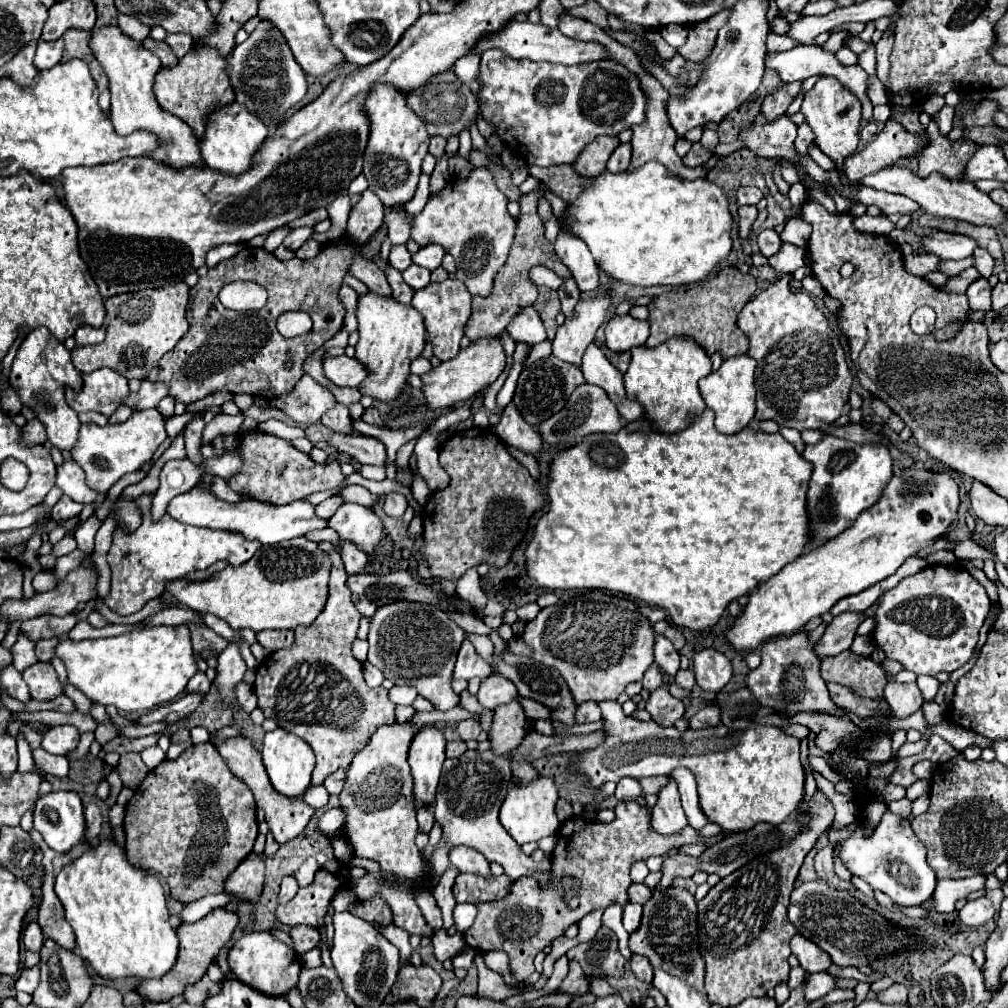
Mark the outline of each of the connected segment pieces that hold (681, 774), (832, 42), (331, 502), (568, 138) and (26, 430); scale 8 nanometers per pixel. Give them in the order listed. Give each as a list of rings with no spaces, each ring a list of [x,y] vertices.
[[[679,768],[679,770],[673,770],[671,776],[675,778],[675,782],[679,784],[679,792],[681,792],[681,804],[683,804],[683,810],[685,810],[685,816],[689,820],[689,826],[693,826],[695,830],[701,830],[709,820],[705,816],[705,812],[701,810],[701,804],[699,804],[699,798],[697,798],[697,784],[695,784],[695,778],[691,772]]]
[[[846,29],[839,32],[833,32],[833,34],[831,34],[831,38],[829,38],[821,48],[823,48],[823,50],[827,50],[827,52],[831,52],[831,54],[837,54],[837,50],[843,46],[843,38],[849,35],[850,32]]]
[[[331,496],[331,498],[327,498],[327,500],[323,500],[321,504],[315,506],[315,514],[319,518],[323,518],[323,520],[329,520],[341,504],[343,504],[343,498],[341,496]]]
[[[499,48],[481,54],[481,112],[495,126],[495,134],[511,148],[511,152],[531,166],[547,168],[551,164],[575,162],[579,152],[597,136],[617,136],[619,132],[641,124],[647,114],[647,94],[643,94],[637,74],[613,60],[599,60],[579,66],[563,66],[549,62],[515,60]]]
[[[39,418],[29,420],[23,426],[23,434],[25,434],[25,442],[41,442],[41,444],[45,444],[45,440],[47,440],[45,426],[43,426],[43,422]]]

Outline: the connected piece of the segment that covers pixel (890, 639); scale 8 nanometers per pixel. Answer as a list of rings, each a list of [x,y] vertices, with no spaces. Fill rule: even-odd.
[[[927,566],[885,592],[875,612],[877,630],[873,638],[889,660],[901,662],[915,674],[935,676],[939,672],[953,672],[971,658],[987,614],[987,592],[967,570]]]

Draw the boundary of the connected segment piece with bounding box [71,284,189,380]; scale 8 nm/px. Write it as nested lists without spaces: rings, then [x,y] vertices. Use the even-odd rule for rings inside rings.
[[[185,284],[139,290],[129,294],[117,294],[107,298],[107,336],[101,344],[75,346],[71,350],[73,366],[79,372],[91,372],[95,368],[111,368],[125,378],[143,380],[151,366],[169,352],[187,332],[189,324],[185,320],[185,308],[189,300],[189,288]]]

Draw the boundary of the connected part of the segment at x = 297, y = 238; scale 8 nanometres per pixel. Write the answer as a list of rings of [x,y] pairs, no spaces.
[[[295,228],[295,230],[291,230],[291,234],[283,240],[283,246],[295,252],[303,242],[309,240],[311,234],[313,234],[313,228]]]

